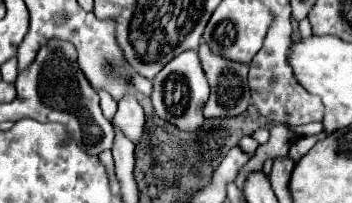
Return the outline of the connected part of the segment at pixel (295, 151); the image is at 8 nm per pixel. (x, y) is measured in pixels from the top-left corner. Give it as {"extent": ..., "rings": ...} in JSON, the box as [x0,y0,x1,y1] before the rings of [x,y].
{"extent":[288,131,326,161],"rings":[[[322,131],[322,133],[318,133],[318,135],[312,135],[312,137],[298,137],[294,143],[292,143],[292,147],[290,147],[290,151],[288,151],[288,157],[292,159],[292,161],[300,161],[318,141],[322,141],[326,137],[326,131]]]}

